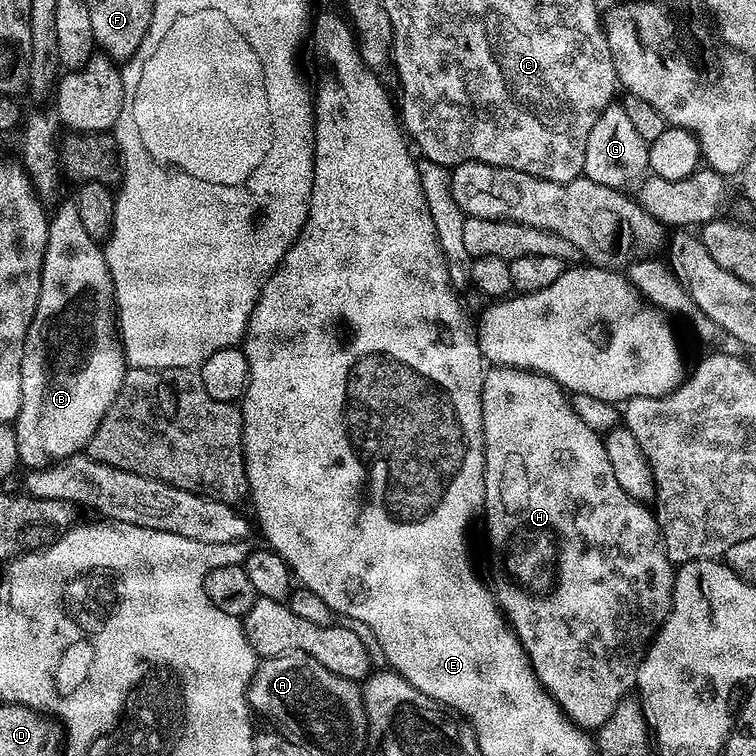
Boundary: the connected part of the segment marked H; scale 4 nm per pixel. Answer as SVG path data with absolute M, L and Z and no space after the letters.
M492 366L485 371L484 385L482 386L482 422L484 423L484 507L482 509L482 521L488 527L488 544L492 547L492 580L490 579L491 587L494 589L496 603L500 605L501 612L504 613L507 621L516 631L516 636L524 644L526 654L532 663L532 669L535 670L536 676L542 682L543 686L560 704L560 709L565 716L570 717L579 728L585 730L598 730L608 719L610 714L616 709L616 705L622 697L625 697L627 692L636 683L636 671L640 665L640 659L644 657L645 646L652 643L652 638L655 636L658 629L664 624L665 618L670 614L670 606L672 605L672 577L674 575L674 566L669 562L668 556L664 553L664 542L660 538L660 527L656 521L653 509L647 503L631 500L626 494L626 490L622 490L622 486L618 486L618 478L614 478L614 469L610 466L610 458L606 458L606 446L604 445L603 435L594 430L590 430L590 426L586 426L586 422L582 422L582 418L578 416L569 393L560 387L557 380L552 380L551 377L541 374L538 371L529 370L523 367L507 367L507 366Z

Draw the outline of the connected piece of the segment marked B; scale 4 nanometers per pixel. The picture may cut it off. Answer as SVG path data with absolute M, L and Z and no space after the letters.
M68 198L68 200L62 200L55 205L55 207L57 206L56 213L53 211L48 221L48 241L46 242L46 254L44 255L42 270L40 271L38 306L34 310L34 318L30 322L30 330L26 334L26 342L24 343L24 353L20 359L22 400L14 421L14 427L20 464L23 467L26 466L25 469L28 470L46 468L49 464L56 464L59 460L65 460L68 456L83 453L87 449L90 438L98 430L106 410L110 410L114 398L119 394L121 386L124 385L124 373L126 371L124 346L120 342L118 321L116 319L116 295L112 285L112 275L108 269L108 260L104 257L104 248L94 238L90 238L90 234L86 234L86 229L82 227L82 218L78 215L78 206L75 199Z

